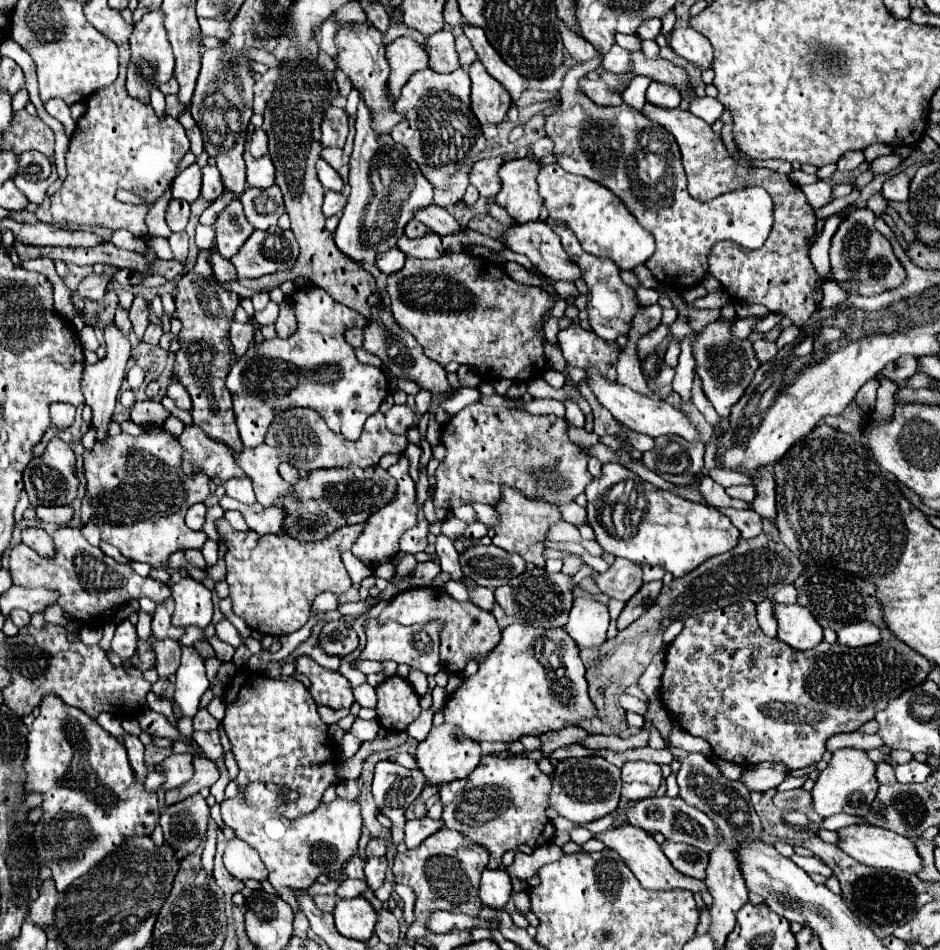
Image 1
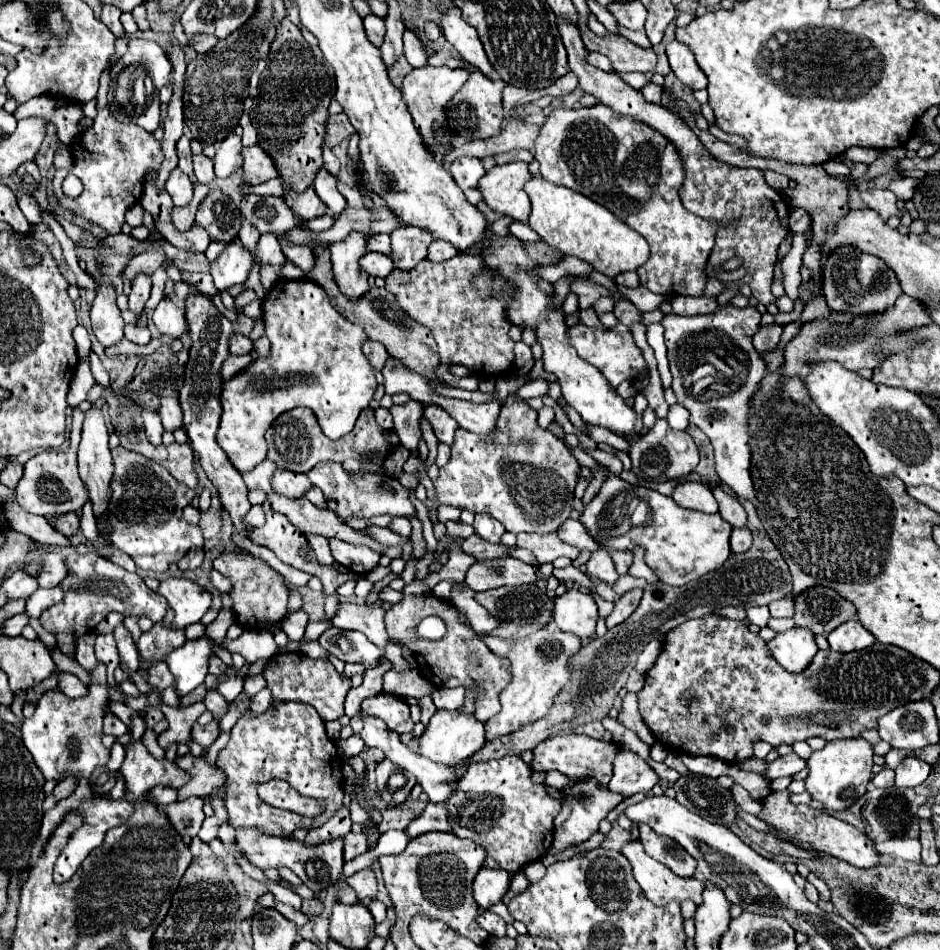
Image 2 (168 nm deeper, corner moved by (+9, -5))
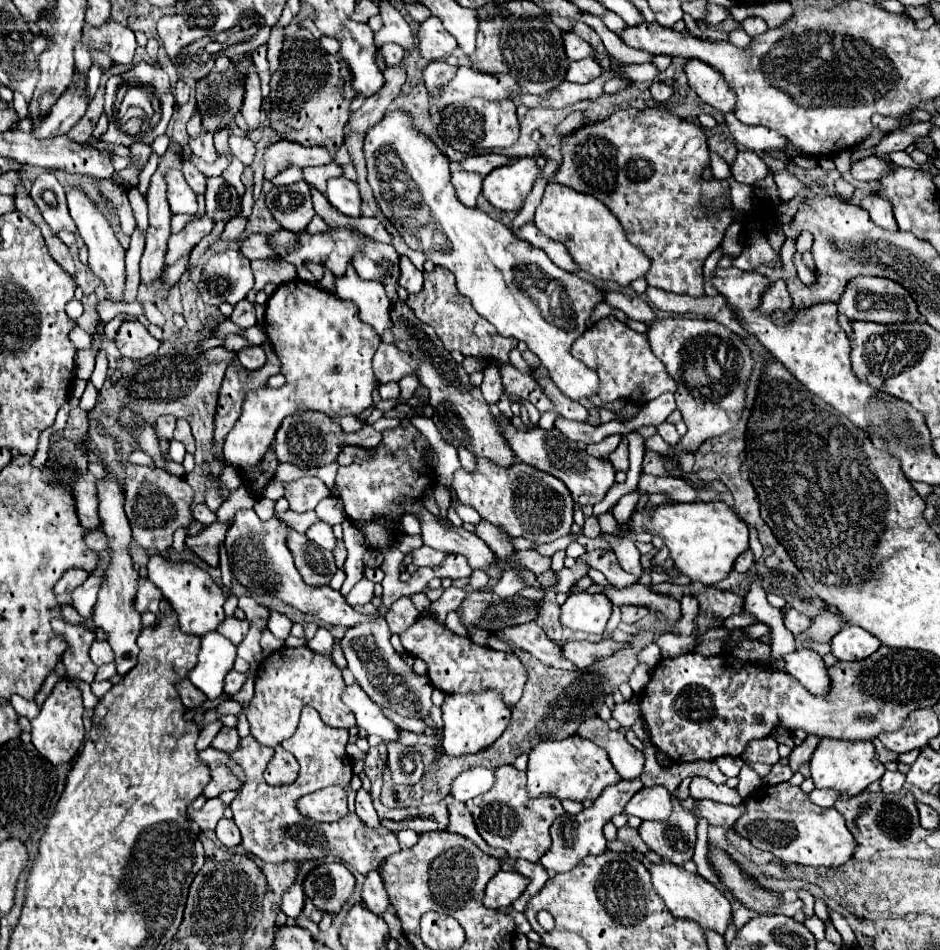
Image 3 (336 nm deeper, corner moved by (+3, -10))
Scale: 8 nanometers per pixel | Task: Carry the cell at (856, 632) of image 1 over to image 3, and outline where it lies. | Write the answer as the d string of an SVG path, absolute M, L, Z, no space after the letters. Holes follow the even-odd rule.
M844 624L830 644L832 644L832 654L838 660L864 660L882 646L876 640L876 636L852 624Z

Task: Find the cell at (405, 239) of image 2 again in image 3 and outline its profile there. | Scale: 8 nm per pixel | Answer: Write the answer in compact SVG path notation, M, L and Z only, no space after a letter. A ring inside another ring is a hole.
M400 256L400 286L404 286L410 294L416 294L422 290L422 270L418 270L410 258Z

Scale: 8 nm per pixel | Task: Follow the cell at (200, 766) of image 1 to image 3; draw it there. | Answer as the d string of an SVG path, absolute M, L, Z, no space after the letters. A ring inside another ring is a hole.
M206 748L198 754L198 758L210 768L210 774L212 774L210 784L202 792L204 798L216 798L226 790L238 790L242 786L242 780L244 780L242 770L230 760L226 752Z

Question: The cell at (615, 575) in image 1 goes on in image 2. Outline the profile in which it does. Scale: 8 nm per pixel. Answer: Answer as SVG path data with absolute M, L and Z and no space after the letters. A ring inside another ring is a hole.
M622 575L622 577L612 585L612 589L614 589L618 595L624 595L624 593L628 593L630 589L636 589L636 587L646 589L646 587L648 587L648 581L636 579L636 577L632 577L632 575Z

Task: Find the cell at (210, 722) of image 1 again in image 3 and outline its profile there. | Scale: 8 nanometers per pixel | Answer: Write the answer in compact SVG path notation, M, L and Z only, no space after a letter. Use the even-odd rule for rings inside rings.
M222 728L222 730L216 734L216 738L212 740L212 748L230 752L230 750L238 748L238 742L240 742L240 736L238 736L236 728Z

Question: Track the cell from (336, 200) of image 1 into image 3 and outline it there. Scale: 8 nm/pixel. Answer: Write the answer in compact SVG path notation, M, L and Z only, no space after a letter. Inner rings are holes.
M304 180L282 188L274 188L268 194L266 204L272 216L280 222L280 226L292 232L306 230L306 226L314 218L312 190Z

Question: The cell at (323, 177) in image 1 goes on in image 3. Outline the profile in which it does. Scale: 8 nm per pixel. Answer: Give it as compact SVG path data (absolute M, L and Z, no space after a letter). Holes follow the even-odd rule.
M340 176L330 178L326 188L328 202L346 216L360 216L360 194L352 180Z

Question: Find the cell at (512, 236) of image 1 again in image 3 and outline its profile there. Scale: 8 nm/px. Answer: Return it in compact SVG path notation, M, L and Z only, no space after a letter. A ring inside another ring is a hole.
M608 292L604 302L608 302L612 308L622 310L632 320L640 320L640 322L646 322L646 324L650 324L654 320L654 310L650 308L650 304L646 304L638 296L632 298L632 296L622 294L622 292Z

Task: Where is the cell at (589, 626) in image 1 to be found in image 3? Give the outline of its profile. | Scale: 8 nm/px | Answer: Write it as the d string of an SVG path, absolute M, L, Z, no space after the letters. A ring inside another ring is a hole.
M570 594L562 604L560 622L572 630L602 634L606 630L606 622L612 614L612 604L604 594Z

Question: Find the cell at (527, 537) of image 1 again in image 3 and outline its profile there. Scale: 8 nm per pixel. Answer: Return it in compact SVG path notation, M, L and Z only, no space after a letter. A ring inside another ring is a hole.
M590 550L590 552L584 552L580 558L576 558L578 562L586 562L590 568L596 568L600 570L606 580L614 586L628 586L628 584L634 584L636 582L636 576L624 572L614 556L614 552L608 552L608 550Z

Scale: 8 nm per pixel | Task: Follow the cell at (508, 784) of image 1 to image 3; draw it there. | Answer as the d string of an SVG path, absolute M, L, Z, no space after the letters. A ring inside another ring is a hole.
M504 764L494 770L494 786L466 802L466 808L472 812L478 834L490 848L506 850L506 858L500 858L502 870L514 870L518 860L538 862L550 850L550 826L564 814L564 808L554 796L530 798L526 790L526 772L516 770L512 764Z

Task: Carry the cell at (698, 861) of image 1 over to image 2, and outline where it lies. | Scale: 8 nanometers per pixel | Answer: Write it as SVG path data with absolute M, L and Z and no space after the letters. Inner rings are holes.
M638 823L640 831L640 843L644 845L644 851L654 857L656 861L670 867L680 877L692 877L696 871L696 861L684 847L680 847L674 839L664 839L664 835L656 835L652 827L646 823Z

